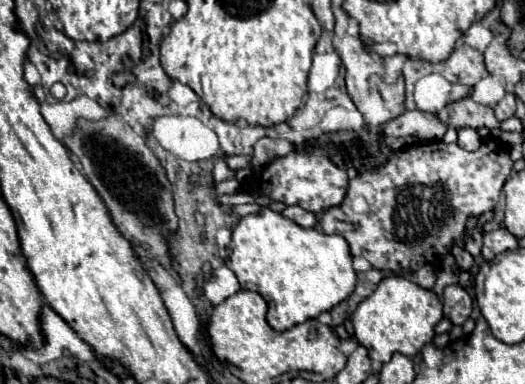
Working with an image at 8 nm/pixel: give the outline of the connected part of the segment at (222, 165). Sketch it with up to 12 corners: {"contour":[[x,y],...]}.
{"contour":[[224,159],[214,163],[214,181],[224,181],[234,177],[234,171],[228,169]]}

